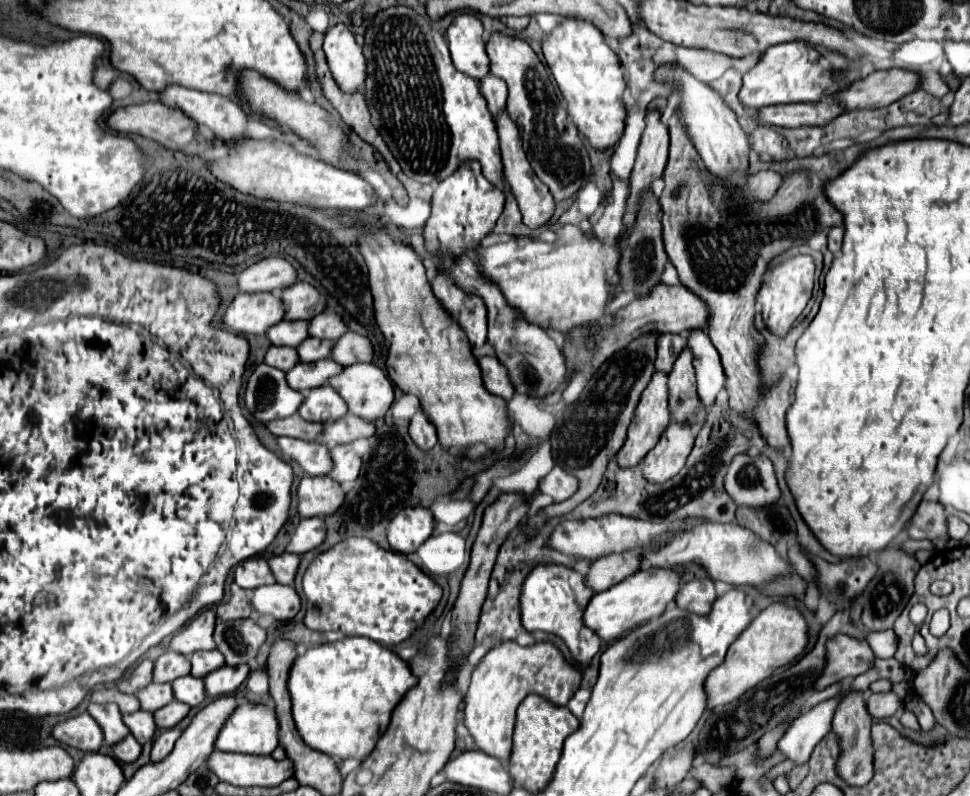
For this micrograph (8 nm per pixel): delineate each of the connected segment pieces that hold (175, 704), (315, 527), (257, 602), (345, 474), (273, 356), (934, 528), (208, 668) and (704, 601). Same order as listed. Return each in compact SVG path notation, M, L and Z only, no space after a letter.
M172 700L170 704L166 704L164 708L160 708L160 710L154 712L156 726L158 726L160 730L172 728L172 726L176 726L176 724L188 714L188 710L190 710L188 704L182 704L182 702L178 702L178 700Z
M306 518L300 520L290 544L286 546L286 552L290 554L304 554L316 546L322 544L326 536L326 524L322 518Z
M260 586L252 592L250 604L254 612L274 616L276 620L288 620L294 618L300 610L300 598L292 586Z
M334 446L330 450L330 456L332 456L332 462L334 462L334 468L328 472L328 476L340 484L344 482L350 482L350 480L356 480L358 472L360 472L360 456L356 456L350 446Z
M272 344L264 354L264 364L274 366L274 368L284 370L284 372L288 368L292 368L296 362L298 362L296 360L296 350L290 348L290 346L274 346Z
M922 500L918 510L914 512L906 534L914 540L932 540L934 536L946 534L946 516L944 516L944 506L940 502L930 502Z
M202 650L202 652L194 652L192 654L192 676L196 678L204 678L208 672L212 672L214 668L224 666L224 656L220 656L218 650Z
M710 578L684 582L680 586L680 592L676 594L676 604L680 608L684 608L688 612L696 612L700 616L708 614L712 600L716 600L716 590L714 590L714 582Z

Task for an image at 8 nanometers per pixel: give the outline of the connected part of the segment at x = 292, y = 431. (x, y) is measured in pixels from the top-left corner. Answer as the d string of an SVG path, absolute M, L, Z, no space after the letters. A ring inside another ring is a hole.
M298 414L282 418L282 420L270 420L266 422L266 428L274 436L290 436L290 438L300 438L306 442L312 442L318 434L322 424L320 422L306 422Z

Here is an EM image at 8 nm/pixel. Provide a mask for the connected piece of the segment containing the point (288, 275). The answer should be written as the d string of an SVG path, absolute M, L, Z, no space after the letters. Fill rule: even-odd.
M266 258L238 274L238 292L280 292L292 282L296 272L284 258Z

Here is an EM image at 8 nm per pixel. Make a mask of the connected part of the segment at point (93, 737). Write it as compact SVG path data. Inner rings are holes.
M88 712L66 718L64 722L58 722L52 728L52 736L72 748L84 750L84 752L96 752L102 746L102 732L100 726L92 720Z

